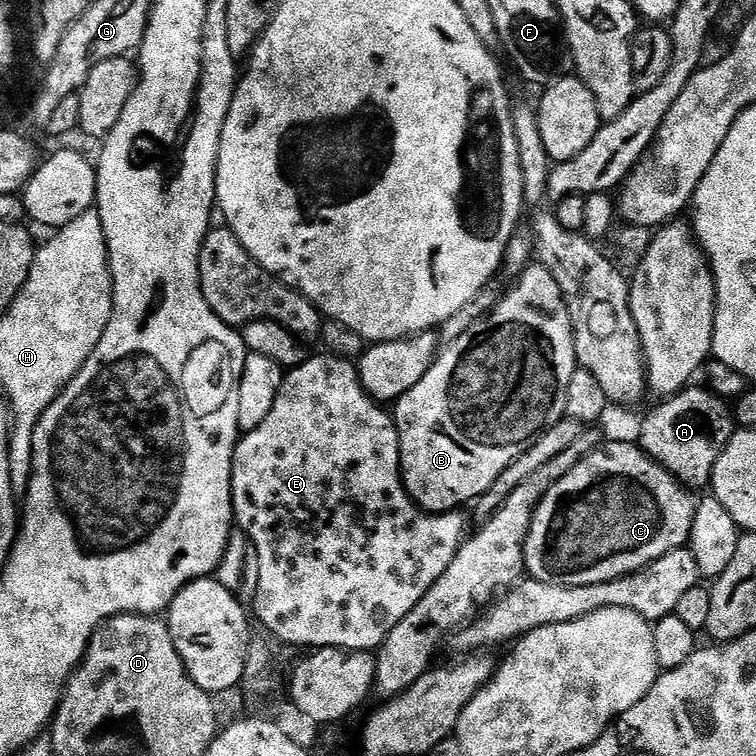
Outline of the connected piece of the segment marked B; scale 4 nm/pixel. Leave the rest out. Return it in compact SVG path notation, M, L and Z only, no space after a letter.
M529 264L515 284L510 292L503 293L487 317L437 355L426 378L414 390L395 401L404 485L425 512L455 512L463 509L463 504L479 500L510 462L521 456L545 428L563 420L568 411L566 390L570 390L570 378L578 367L572 311L554 274L544 264Z

